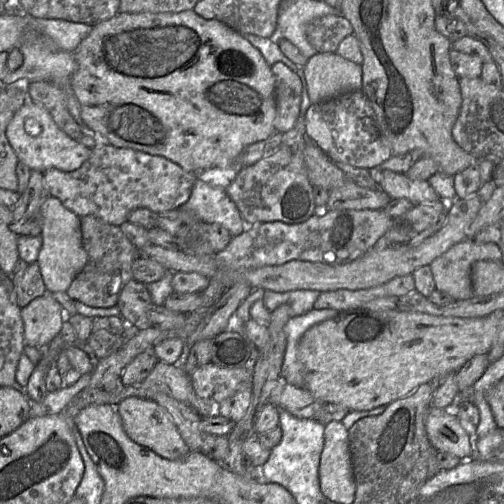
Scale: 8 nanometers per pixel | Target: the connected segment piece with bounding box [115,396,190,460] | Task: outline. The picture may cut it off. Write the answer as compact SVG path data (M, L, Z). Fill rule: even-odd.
M130 396L123 399L115 408L121 418L126 434L135 443L169 460L181 459L190 452L171 415L158 403L150 399Z

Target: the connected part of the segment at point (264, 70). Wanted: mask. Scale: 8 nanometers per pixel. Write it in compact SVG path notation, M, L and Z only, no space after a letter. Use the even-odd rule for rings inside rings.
M186 10L179 13L117 13L113 18L93 26L90 34L81 41L73 52L77 68L71 79L73 92L80 103L81 120L84 127L94 132L99 141L159 155L178 164L184 170L198 173L213 167L221 169L236 167L239 156L251 144L265 140L276 130L276 102L274 96L275 78L272 68L266 63L260 51L238 32L218 20L206 20Z

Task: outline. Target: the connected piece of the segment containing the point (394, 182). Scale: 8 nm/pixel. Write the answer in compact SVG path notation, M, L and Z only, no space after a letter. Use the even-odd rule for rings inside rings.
M376 170L378 188L391 199L405 198L414 205L440 200L427 180L410 179L404 173L389 170Z

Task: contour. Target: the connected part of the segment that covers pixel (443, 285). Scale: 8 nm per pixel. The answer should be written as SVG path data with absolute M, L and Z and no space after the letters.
M466 238L451 246L430 264L436 289L449 294L455 301L468 300L474 297L471 282L471 266L479 260L501 261L502 252L494 243L477 243L473 238Z

